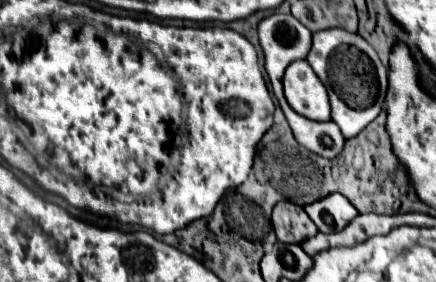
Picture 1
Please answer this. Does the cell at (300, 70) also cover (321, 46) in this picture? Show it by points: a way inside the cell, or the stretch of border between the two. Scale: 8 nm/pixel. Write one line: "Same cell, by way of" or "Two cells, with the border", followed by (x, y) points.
Two cells, with the border (306, 59), (322, 81), (322, 84), (326, 87), (330, 99), (331, 121)

